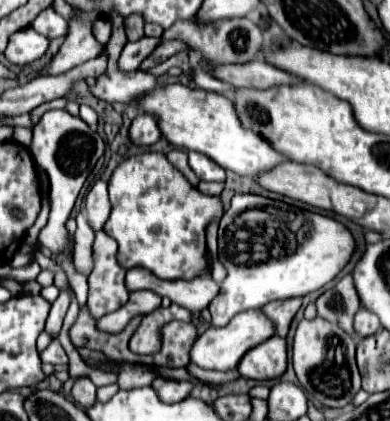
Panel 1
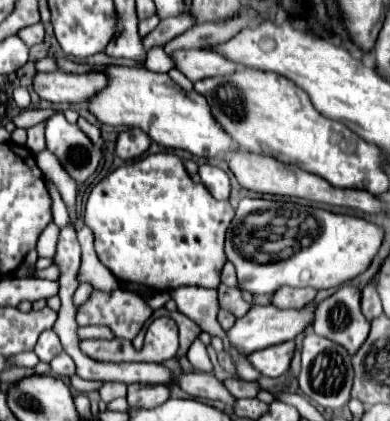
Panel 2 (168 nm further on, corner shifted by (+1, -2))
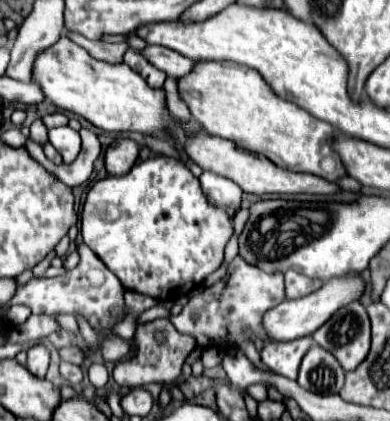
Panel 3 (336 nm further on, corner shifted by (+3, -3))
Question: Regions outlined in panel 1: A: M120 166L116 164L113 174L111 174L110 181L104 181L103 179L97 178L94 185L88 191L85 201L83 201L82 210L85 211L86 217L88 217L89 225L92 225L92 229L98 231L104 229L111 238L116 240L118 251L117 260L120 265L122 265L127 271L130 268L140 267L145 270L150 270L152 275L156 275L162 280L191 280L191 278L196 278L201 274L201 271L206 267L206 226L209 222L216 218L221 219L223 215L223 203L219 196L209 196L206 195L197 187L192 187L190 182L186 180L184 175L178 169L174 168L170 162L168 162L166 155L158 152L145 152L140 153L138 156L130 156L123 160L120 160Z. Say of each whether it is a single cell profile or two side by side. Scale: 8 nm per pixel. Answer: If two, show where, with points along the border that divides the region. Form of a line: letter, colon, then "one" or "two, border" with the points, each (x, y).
A: two, border (108, 182), (107, 191), (110, 211), (102, 226), (103, 228)

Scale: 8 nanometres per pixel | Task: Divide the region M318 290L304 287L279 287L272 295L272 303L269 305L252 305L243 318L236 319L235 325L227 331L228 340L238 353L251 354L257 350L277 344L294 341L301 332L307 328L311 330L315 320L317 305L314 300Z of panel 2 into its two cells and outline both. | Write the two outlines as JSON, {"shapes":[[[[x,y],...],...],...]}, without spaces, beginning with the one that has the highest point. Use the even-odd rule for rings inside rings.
{"shapes":[[[[279,287],[272,295],[272,304],[281,309],[301,309],[304,304],[312,302],[317,293],[318,290],[311,287]]],[[[315,302],[304,304],[301,309],[276,308],[272,303],[269,305],[252,305],[251,309],[243,318],[236,319],[235,325],[227,331],[228,340],[238,353],[251,354],[257,350],[277,344],[294,341],[301,332],[307,328],[311,330],[315,320],[317,309]]]]}

